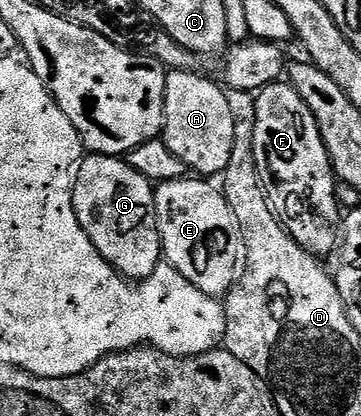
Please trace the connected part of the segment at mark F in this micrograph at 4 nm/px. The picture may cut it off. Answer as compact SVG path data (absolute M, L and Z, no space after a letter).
M288 82L269 84L256 93L257 113L253 116L253 153L260 172L261 182L268 194L269 204L272 205L277 219L297 241L306 246L312 245L313 223L325 212L338 211L336 198L338 179L329 160L329 151L321 137L319 126L303 98Z

